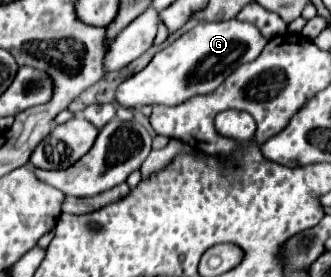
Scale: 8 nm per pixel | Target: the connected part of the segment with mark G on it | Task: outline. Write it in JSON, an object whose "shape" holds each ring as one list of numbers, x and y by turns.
{"shape":[[236,18,226,22,200,22,192,30,182,34,178,40,174,40,170,46,160,50,144,70,140,70,138,74,134,74,118,86,118,106,176,106,192,96,214,92,240,64,258,58,266,42,268,40,260,34,260,30,254,24,240,22]]}

